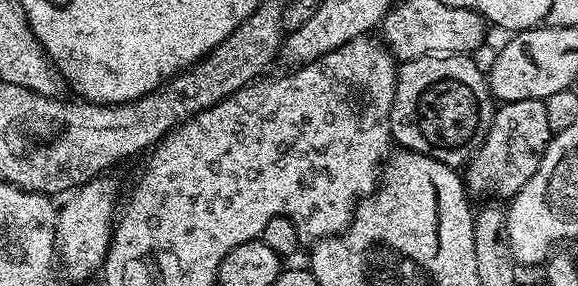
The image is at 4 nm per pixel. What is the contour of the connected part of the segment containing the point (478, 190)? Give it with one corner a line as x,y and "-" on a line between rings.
542,98
502,103
496,109
481,148
465,167
468,195
476,199
483,198
479,200
490,199
487,198
490,194
500,194
504,200
514,198
518,190
525,188
529,176
537,172
541,156
545,156
545,148
550,144
552,137

